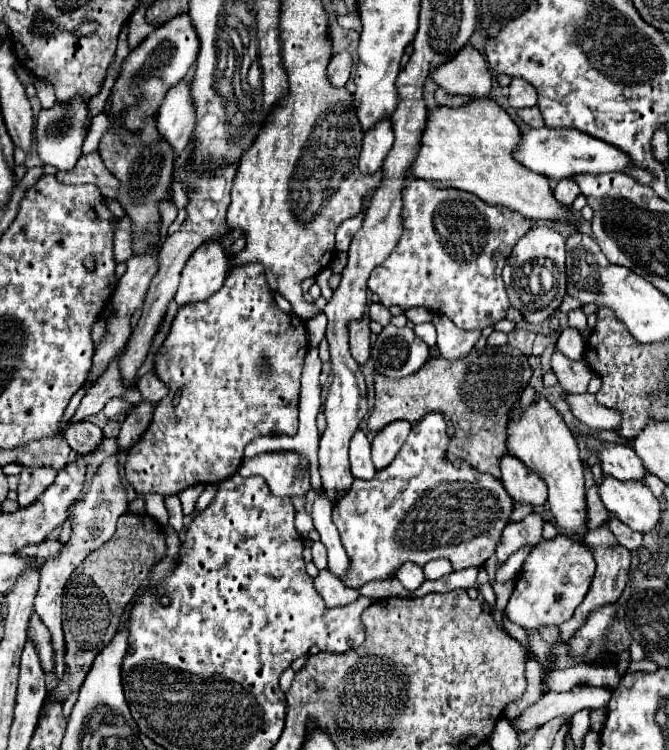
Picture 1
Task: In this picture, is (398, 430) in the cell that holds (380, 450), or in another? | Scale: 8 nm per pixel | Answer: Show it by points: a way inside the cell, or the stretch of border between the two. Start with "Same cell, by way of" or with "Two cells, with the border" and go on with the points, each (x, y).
Same cell, by way of (389, 439)

